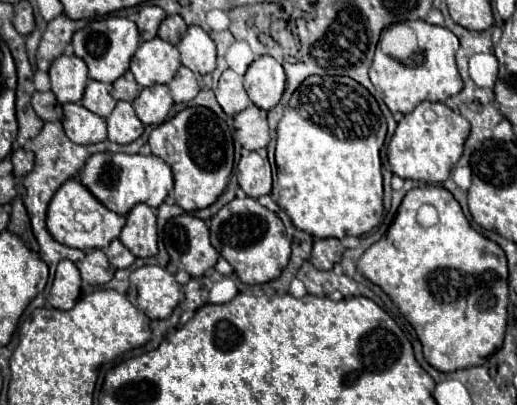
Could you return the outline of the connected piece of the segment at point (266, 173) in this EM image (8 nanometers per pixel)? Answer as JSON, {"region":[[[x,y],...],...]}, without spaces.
{"region":[[[245,153],[237,165],[237,181],[245,195],[257,199],[261,195],[269,195],[272,190],[272,171],[267,158],[259,157],[259,153]]]}

